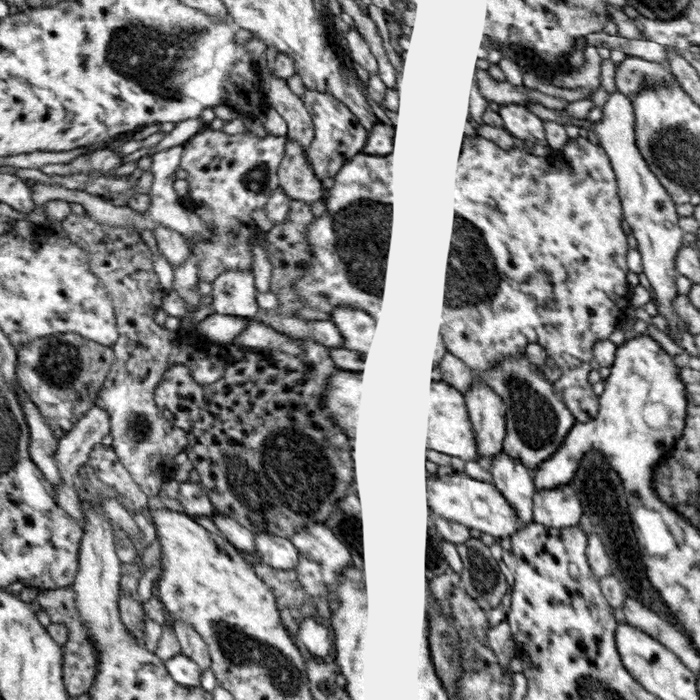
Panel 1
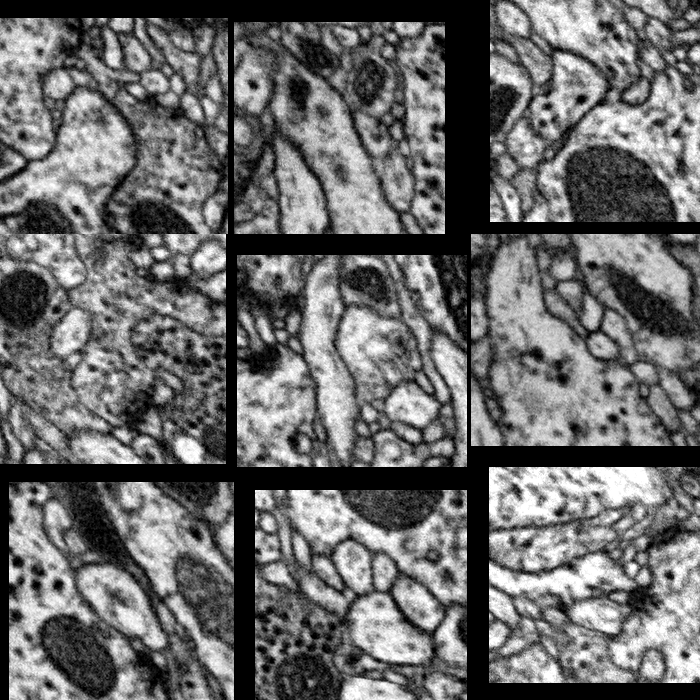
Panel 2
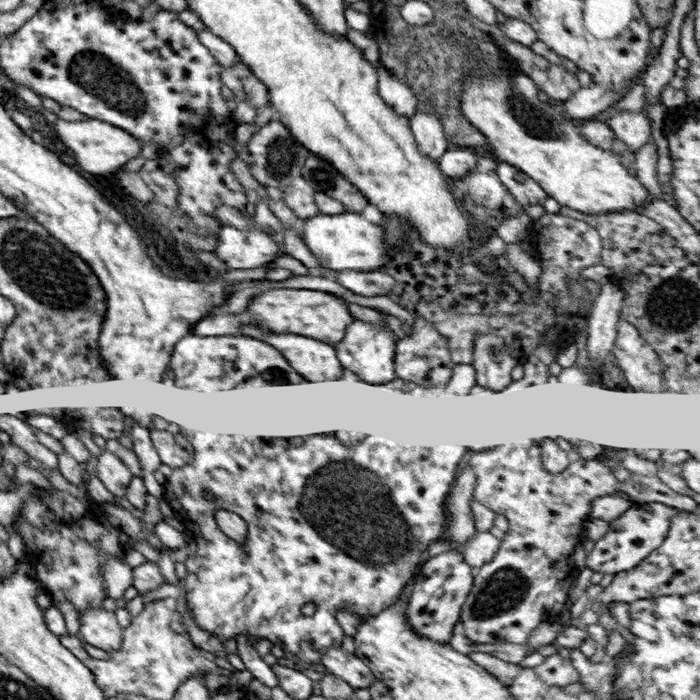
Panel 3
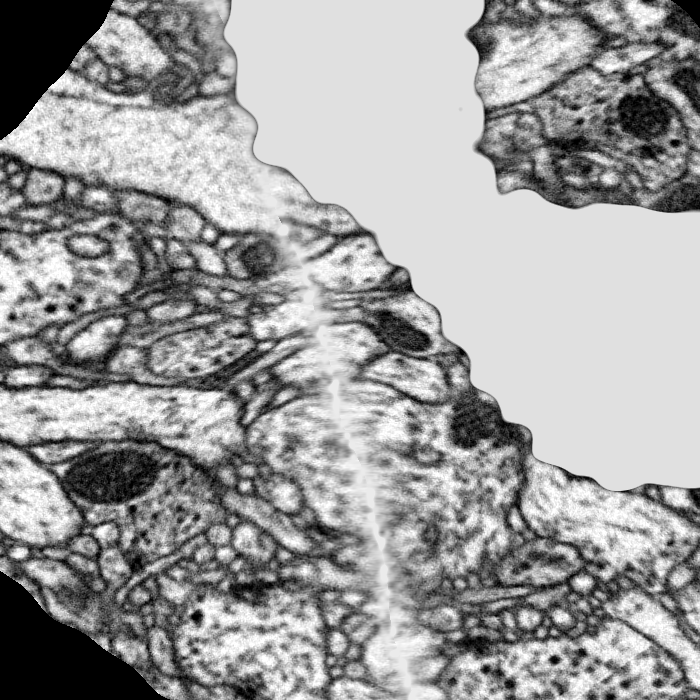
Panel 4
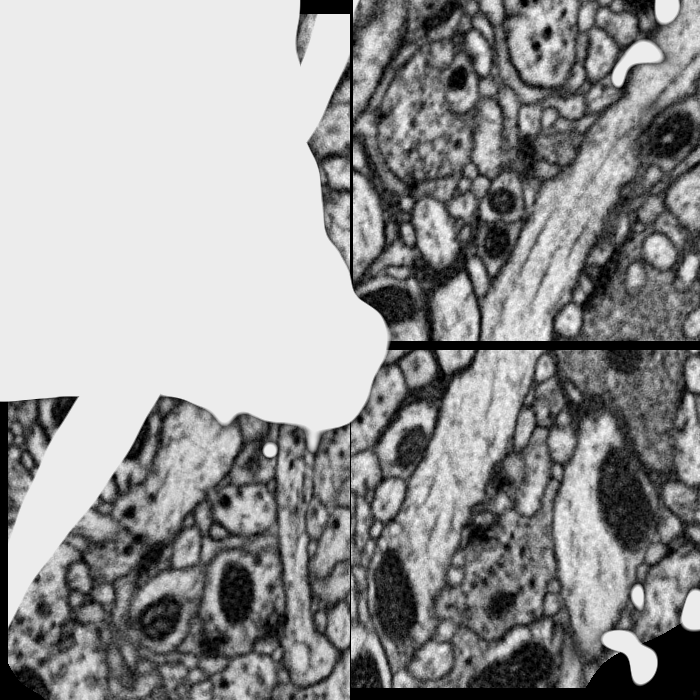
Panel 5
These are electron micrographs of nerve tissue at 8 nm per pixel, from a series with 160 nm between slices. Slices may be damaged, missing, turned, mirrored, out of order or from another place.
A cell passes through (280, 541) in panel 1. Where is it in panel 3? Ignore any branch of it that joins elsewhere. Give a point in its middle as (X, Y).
(428, 137)

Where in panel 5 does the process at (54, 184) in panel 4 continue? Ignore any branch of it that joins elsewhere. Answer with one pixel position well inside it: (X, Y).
(624, 28)

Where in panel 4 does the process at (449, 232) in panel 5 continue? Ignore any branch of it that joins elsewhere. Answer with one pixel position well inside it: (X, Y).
(290, 316)

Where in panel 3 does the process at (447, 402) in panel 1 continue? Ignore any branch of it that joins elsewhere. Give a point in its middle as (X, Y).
(314, 314)

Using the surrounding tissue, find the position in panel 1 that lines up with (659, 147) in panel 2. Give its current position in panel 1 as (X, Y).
(486, 209)

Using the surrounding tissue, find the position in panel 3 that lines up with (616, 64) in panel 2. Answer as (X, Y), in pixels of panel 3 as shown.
(388, 662)

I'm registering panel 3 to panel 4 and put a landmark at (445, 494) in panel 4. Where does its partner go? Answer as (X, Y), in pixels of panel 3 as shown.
(273, 543)

